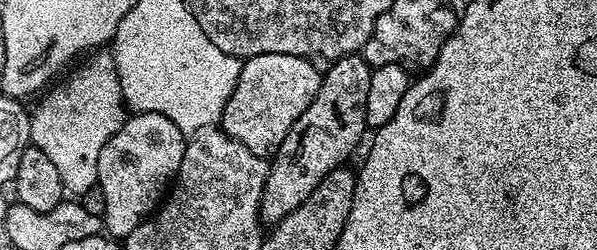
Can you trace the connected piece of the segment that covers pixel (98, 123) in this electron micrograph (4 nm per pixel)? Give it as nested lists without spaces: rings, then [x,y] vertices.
[[[107,51],[96,52],[92,61],[73,70],[56,89],[48,88],[38,98],[39,106],[31,113],[30,144],[45,151],[45,155],[57,166],[64,190],[71,195],[82,195],[98,186],[97,159],[101,159],[101,147],[105,147],[105,143],[121,131],[129,116],[129,110],[123,103],[115,58],[110,52],[103,52]]]

